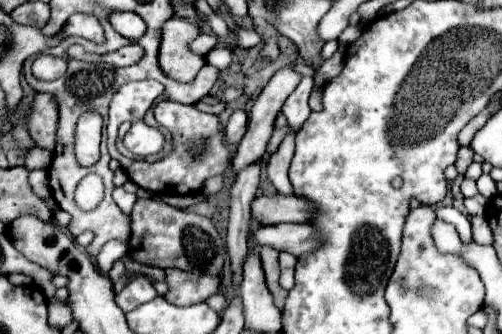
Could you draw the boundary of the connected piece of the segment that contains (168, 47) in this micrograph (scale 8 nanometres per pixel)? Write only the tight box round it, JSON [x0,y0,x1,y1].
[158,18,206,82]

